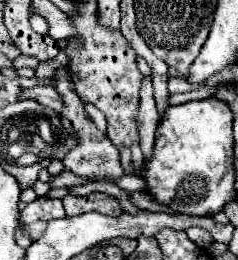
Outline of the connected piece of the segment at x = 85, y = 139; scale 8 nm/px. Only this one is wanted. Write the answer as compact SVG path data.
M60 66L58 70L56 70L56 90L62 94L62 98L64 98L64 108L62 108L62 112L60 112L60 116L62 116L62 124L64 124L64 128L68 128L68 130L76 130L78 132L78 136L80 136L80 144L76 146L76 148L72 148L66 156L64 156L64 166L66 166L66 170L70 170L70 172L74 172L74 174L78 174L78 176L84 176L84 178L94 178L94 180L114 180L114 178L120 178L122 174L124 174L124 170L122 170L122 166L120 166L120 156L118 156L118 148L110 142L110 138L106 136L106 134L102 134L98 128L96 128L96 124L88 118L88 114L84 112L84 108L82 108L82 102L80 102L80 98L78 98L78 94L74 92L74 84L70 82L70 74L66 72L66 68L64 66Z

